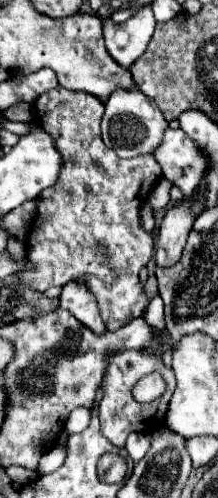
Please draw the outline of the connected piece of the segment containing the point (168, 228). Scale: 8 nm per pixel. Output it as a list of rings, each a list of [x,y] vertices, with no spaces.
[[[191,199],[179,201],[175,207],[167,209],[157,235],[157,251],[155,261],[159,267],[171,267],[181,259],[181,251],[185,247],[187,235],[193,229],[197,215],[191,211]]]

